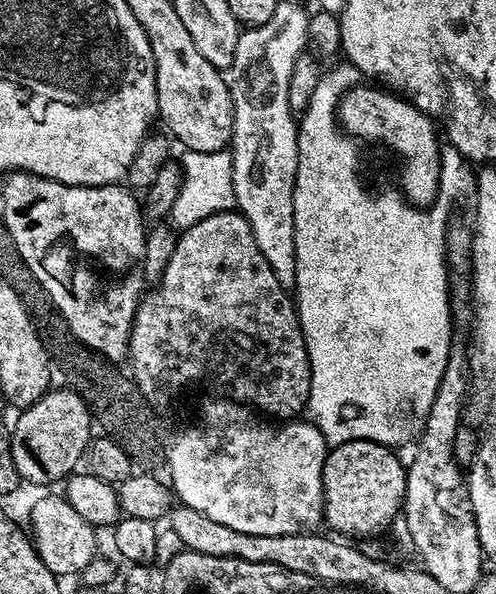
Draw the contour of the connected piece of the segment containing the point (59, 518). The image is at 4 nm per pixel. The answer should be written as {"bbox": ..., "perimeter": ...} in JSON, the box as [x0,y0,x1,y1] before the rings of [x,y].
{"bbox":[29,494,98,577],"perimeter":[[[60,494],[45,495],[33,503],[29,511],[29,523],[33,526],[31,538],[33,548],[39,553],[43,565],[51,569],[51,573],[58,577],[77,575],[90,570],[94,566],[93,558],[97,555],[98,528],[91,526]]]}

